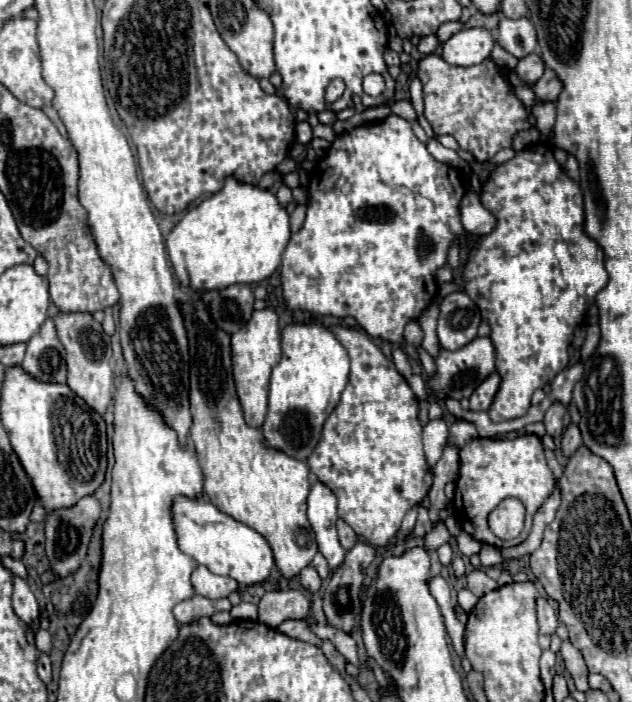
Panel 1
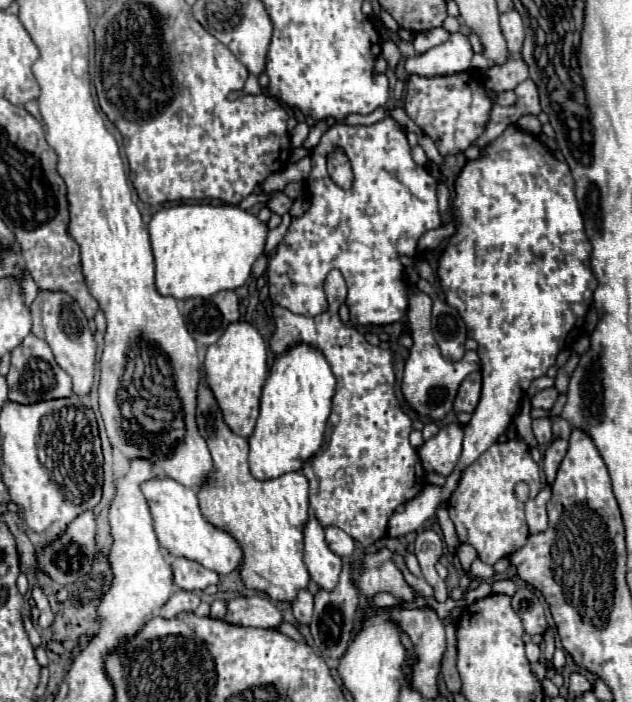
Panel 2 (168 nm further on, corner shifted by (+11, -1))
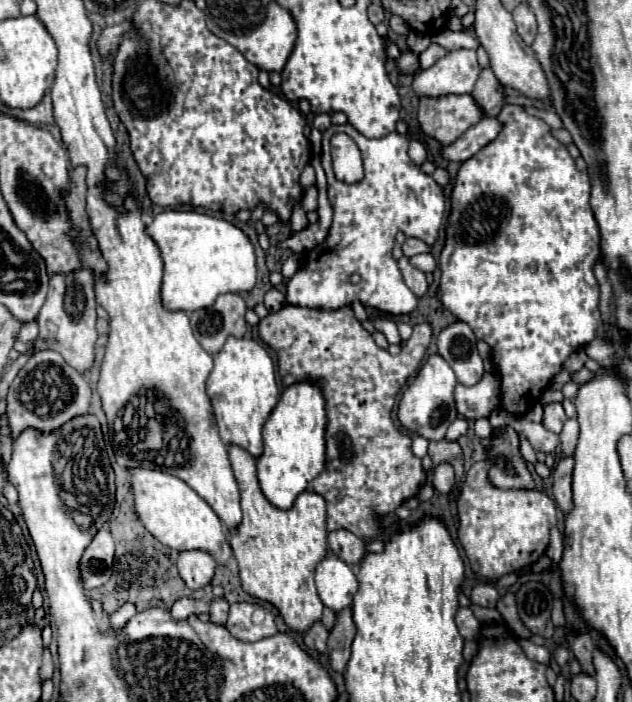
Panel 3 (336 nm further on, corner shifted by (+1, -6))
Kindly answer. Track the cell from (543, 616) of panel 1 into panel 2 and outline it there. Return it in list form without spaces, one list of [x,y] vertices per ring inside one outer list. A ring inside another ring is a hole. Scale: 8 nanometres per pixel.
[[[519,587],[515,591],[515,595],[511,597],[511,607],[521,617],[523,627],[529,635],[545,631],[545,627],[547,627],[545,611],[543,611],[543,605],[541,605],[539,597],[533,593],[533,589]]]

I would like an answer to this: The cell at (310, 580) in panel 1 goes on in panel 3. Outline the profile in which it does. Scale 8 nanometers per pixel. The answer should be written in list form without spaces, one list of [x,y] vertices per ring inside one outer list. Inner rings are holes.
[[[315,622],[303,636],[305,644],[311,648],[311,650],[317,650],[317,652],[327,652],[325,648],[325,642],[327,642],[327,628],[321,624],[321,622]]]

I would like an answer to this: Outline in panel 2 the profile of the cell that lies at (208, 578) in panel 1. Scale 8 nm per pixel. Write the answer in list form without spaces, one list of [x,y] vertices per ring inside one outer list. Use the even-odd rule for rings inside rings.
[[[185,557],[173,559],[171,567],[173,567],[175,585],[185,591],[201,591],[207,585],[219,581],[219,575],[215,571],[209,571],[201,563],[185,559]]]

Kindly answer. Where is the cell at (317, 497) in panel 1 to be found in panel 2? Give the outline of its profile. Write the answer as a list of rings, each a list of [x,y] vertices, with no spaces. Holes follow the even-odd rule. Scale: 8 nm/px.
[[[311,515],[309,521],[305,523],[305,553],[303,553],[303,561],[309,569],[311,579],[325,591],[333,591],[337,581],[339,581],[339,573],[343,567],[341,557],[337,557],[325,543],[323,537],[323,527],[319,525],[319,521]]]

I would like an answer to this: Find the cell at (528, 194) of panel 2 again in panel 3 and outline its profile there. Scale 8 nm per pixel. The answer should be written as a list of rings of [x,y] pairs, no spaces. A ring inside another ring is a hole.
[[[505,104],[505,108],[499,114],[499,122],[503,124],[501,134],[493,142],[489,142],[485,148],[481,148],[475,156],[465,160],[457,174],[455,188],[451,194],[451,216],[447,222],[447,242],[441,252],[441,260],[439,260],[441,282],[439,282],[437,294],[449,312],[453,312],[459,320],[471,324],[477,340],[483,340],[489,344],[493,364],[501,376],[501,408],[509,412],[511,416],[523,416],[539,402],[541,394],[549,386],[551,378],[563,368],[563,362],[569,358],[569,354],[587,346],[601,330],[601,314],[597,308],[599,306],[599,284],[593,274],[593,266],[601,258],[601,238],[599,238],[599,226],[589,206],[589,192],[591,192],[589,176],[577,170],[567,148],[549,134],[551,128],[541,118],[535,118],[527,114],[525,108],[513,106],[513,104]]]

